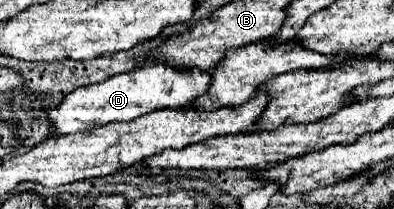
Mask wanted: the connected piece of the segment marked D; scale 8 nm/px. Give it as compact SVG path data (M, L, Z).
M144 64L126 74L110 76L104 82L76 88L66 94L62 102L48 112L48 122L54 136L86 132L110 122L130 122L138 116L144 116L162 108L184 108L194 98L202 96L210 86L210 74L192 70L176 70L164 64Z

